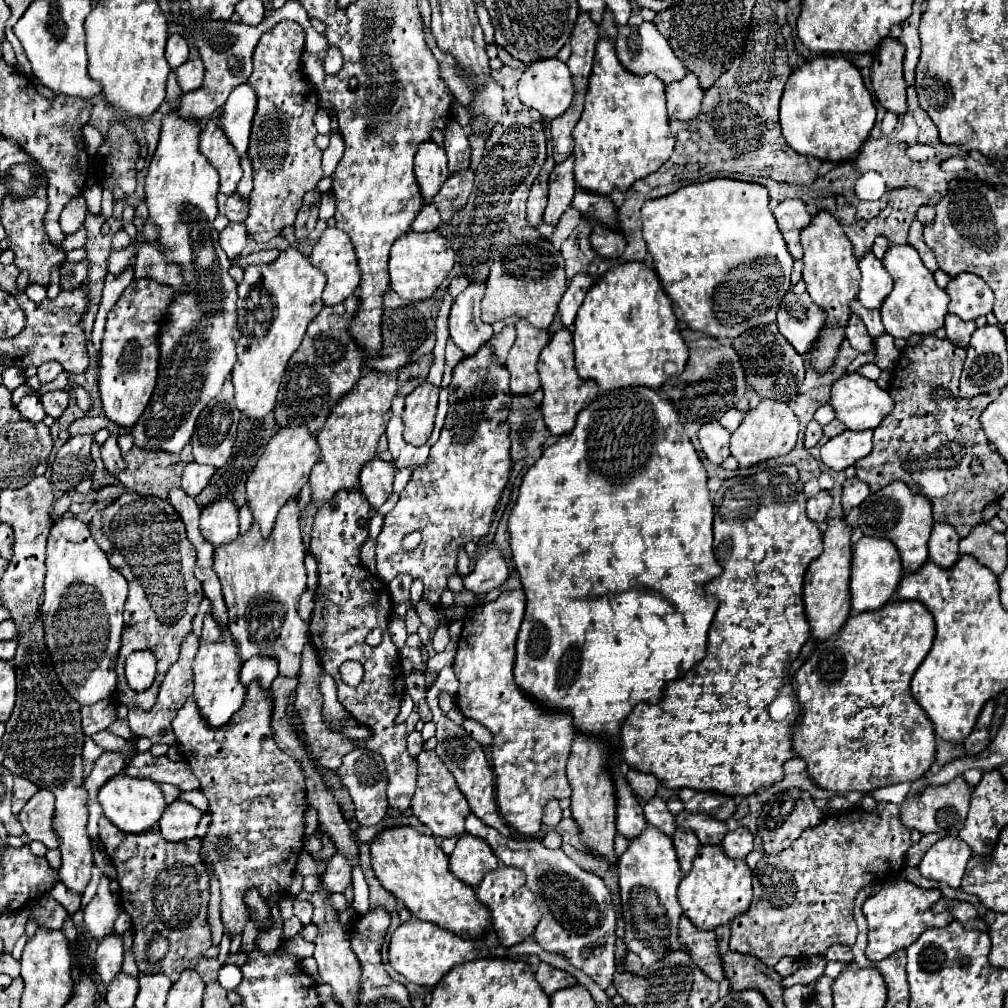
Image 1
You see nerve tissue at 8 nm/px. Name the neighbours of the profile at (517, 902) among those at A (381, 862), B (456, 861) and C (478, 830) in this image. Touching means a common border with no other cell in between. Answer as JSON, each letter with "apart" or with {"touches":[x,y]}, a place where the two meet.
{"A":{"touches":[484,906]},"B":{"touches":[486,874]},"C":{"touches":[529,889]}}

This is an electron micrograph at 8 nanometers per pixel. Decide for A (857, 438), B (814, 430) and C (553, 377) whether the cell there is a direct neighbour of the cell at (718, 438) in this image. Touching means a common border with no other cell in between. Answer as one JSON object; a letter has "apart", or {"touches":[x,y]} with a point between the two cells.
{"A":"apart","B":"apart","C":"apart"}

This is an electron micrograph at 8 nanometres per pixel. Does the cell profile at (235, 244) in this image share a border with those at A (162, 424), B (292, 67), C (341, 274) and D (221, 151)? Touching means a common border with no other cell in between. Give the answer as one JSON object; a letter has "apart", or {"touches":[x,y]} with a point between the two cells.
{"A":{"touches":[222,248]},"B":{"touches":[246,228]},"C":"apart","D":"apart"}

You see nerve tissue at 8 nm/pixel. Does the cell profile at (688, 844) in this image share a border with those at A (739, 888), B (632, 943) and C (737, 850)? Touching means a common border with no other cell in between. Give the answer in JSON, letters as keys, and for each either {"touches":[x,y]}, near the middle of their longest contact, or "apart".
{"A":{"touches":[693,861]},"B":{"touches":[677,856]},"C":"apart"}

